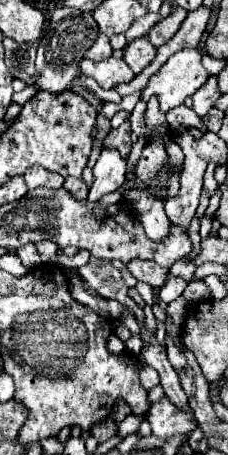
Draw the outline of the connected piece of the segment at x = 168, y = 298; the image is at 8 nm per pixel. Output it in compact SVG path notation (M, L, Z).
M170 277L167 283L159 293L159 300L166 304L181 296L184 288L190 281L186 281L181 277Z

